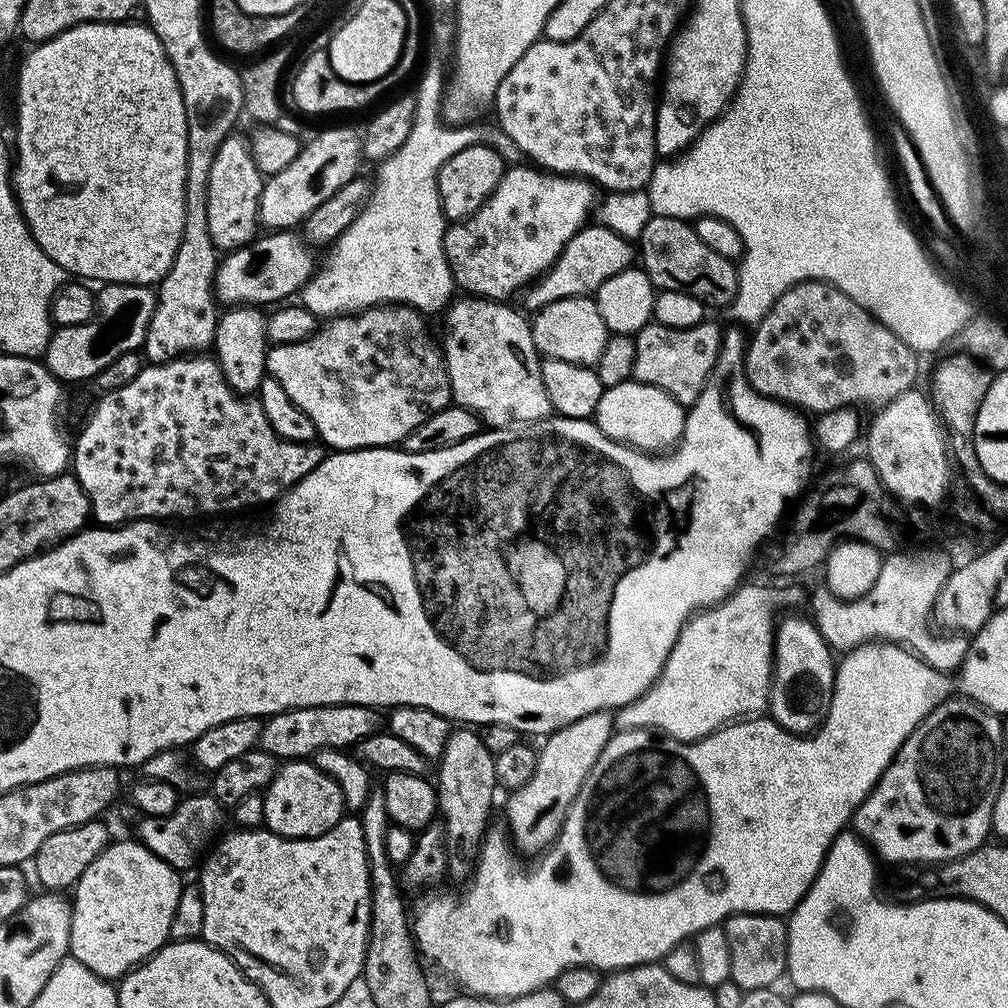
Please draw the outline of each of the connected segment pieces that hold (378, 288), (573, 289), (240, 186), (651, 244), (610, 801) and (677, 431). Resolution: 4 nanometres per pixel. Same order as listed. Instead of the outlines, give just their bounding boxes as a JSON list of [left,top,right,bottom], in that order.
[[298,68,508,318],[523,222,634,314],[206,134,265,250],[638,214,740,309],[410,642,953,1000],[594,378,685,454]]

